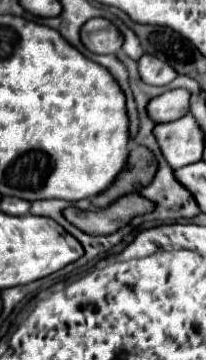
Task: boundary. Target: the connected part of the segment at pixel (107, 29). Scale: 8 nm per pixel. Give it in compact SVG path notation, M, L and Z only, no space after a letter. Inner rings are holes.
M91 18L81 28L81 42L93 54L117 54L123 46L123 34L107 18Z

